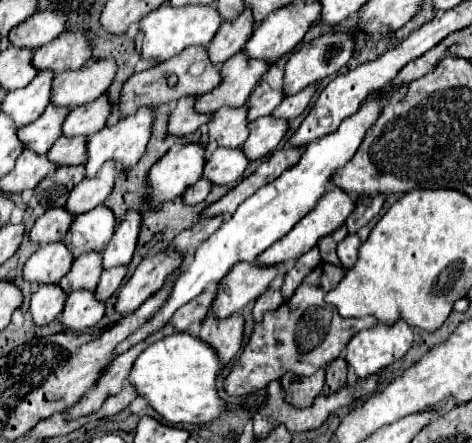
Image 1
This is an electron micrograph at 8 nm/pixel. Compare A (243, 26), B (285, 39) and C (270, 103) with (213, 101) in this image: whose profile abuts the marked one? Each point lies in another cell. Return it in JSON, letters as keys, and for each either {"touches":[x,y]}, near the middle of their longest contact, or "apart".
{"A":{"touches":[230,57]},"B":{"touches":[255,60]},"C":{"touches":[251,92]}}

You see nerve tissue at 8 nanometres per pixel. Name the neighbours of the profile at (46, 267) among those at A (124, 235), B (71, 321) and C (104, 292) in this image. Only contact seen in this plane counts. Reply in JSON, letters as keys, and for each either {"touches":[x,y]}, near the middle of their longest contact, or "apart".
{"A":"apart","B":"apart","C":"apart"}

